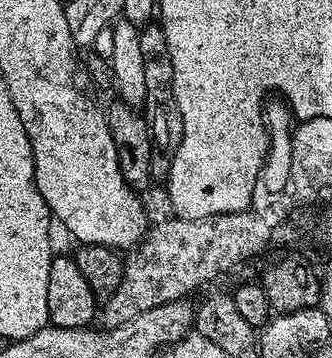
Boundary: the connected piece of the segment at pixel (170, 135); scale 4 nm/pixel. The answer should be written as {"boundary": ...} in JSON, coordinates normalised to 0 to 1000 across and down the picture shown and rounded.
{"boundary":[[[446,67],[422,84],[428,123],[428,190],[440,221],[440,279],[428,299],[431,327],[443,330],[458,366],[458,444],[452,469],[458,497],[503,500],[512,458],[542,411],[548,391],[548,313],[536,313],[536,291],[524,268],[524,179],[512,168],[512,134],[500,123],[494,84],[476,67]]]}

